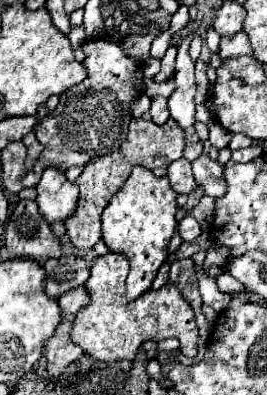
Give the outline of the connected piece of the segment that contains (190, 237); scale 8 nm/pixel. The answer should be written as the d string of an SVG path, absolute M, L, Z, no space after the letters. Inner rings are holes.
M186 216L178 223L178 232L183 242L191 242L202 233L202 229L192 216Z

